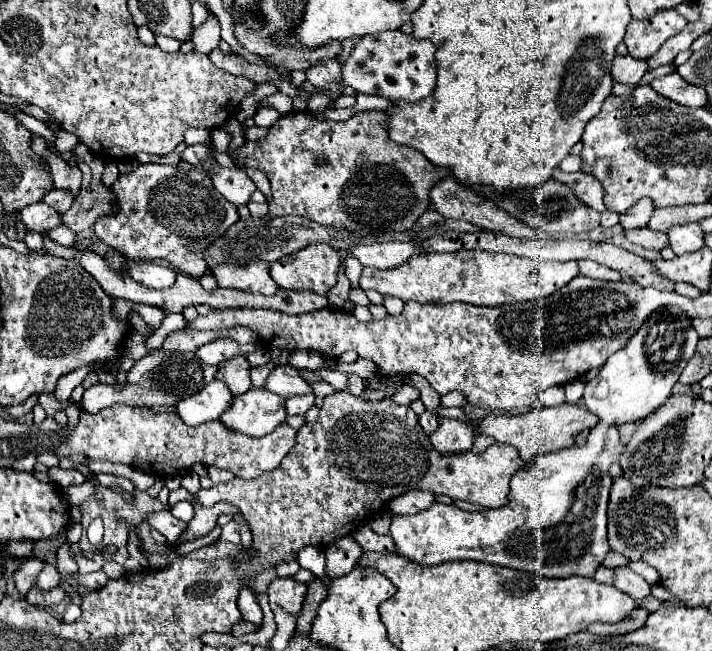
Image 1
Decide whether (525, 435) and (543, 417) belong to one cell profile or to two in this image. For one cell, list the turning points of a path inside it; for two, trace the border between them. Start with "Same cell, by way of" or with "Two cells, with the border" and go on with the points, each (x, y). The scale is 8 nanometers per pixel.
Same cell, by way of (531, 424)

